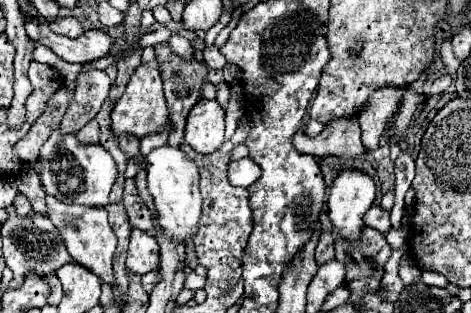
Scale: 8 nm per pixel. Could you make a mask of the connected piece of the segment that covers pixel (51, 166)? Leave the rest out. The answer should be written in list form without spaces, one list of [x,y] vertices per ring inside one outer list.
[[[58,127],[40,147],[38,163],[42,165],[40,179],[48,195],[54,195],[62,203],[108,205],[108,193],[118,177],[118,167],[100,143],[80,143],[76,133],[62,133]]]

